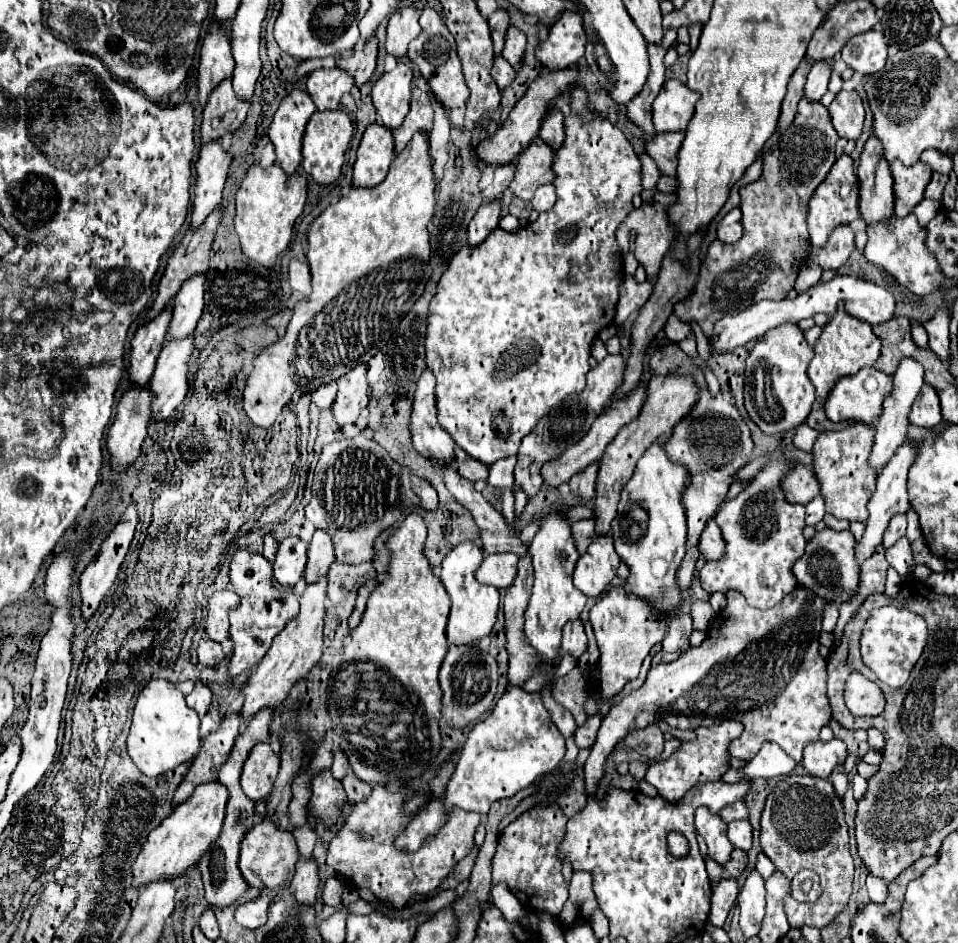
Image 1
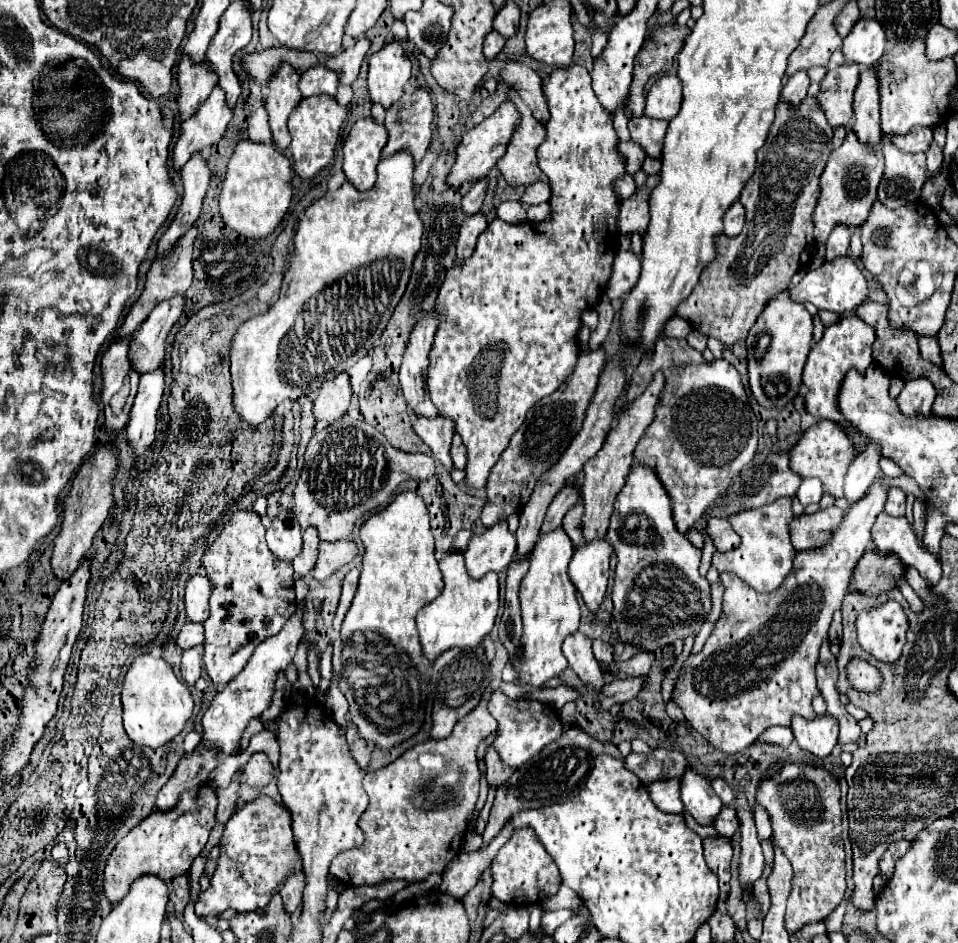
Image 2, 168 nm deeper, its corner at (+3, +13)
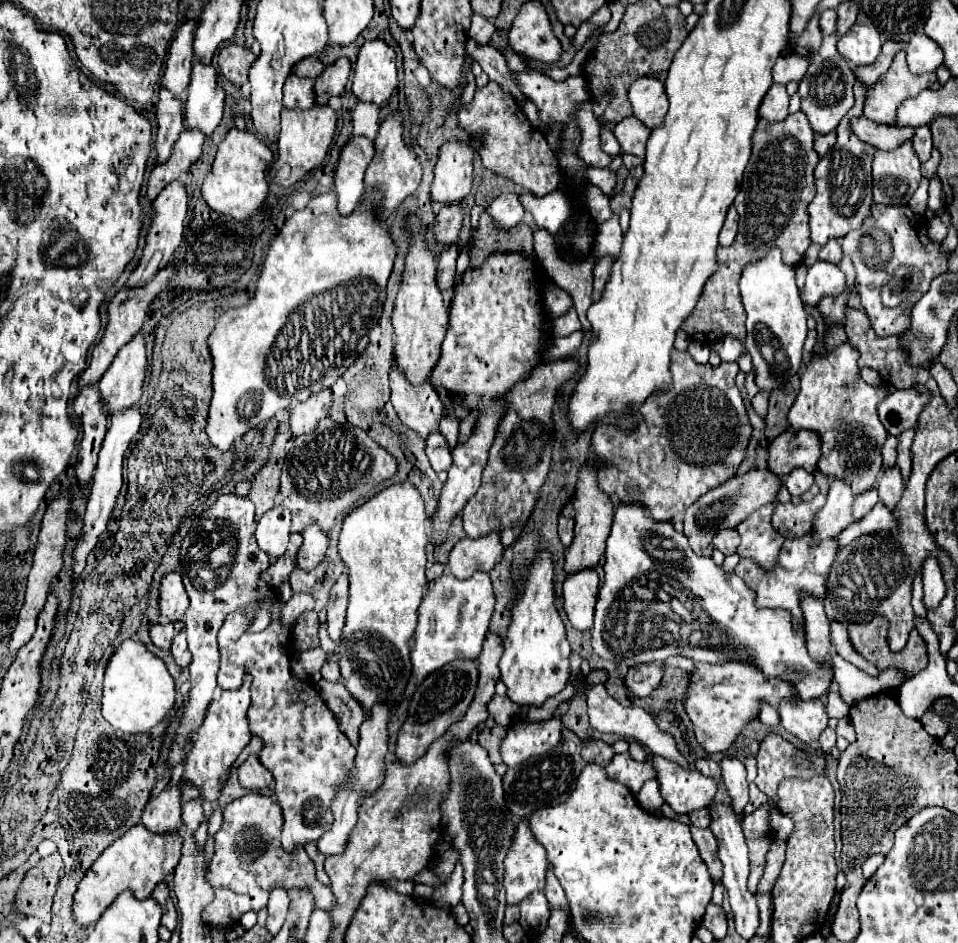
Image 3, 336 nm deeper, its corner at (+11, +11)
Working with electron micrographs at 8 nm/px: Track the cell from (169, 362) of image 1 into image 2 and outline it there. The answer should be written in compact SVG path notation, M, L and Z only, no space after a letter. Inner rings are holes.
M164 366L140 376L140 388L134 398L128 422L128 440L136 456L142 456L156 438L154 436L158 422L156 414L162 402L162 394L164 394Z

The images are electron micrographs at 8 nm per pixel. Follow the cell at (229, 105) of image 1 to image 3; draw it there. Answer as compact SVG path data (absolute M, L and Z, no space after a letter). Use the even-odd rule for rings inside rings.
M184 130L180 134L178 142L172 148L170 158L164 164L156 166L150 174L148 188L146 188L148 200L154 200L166 184L178 180L182 174L188 172L188 168L202 154L202 142L204 142L204 134L200 134L198 130Z

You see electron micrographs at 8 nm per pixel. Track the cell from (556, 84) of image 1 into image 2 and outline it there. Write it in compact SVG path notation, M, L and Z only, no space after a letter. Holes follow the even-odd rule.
M508 100L508 102L500 104L500 108L490 118L486 118L482 124L468 130L462 136L462 142L456 150L456 162L448 174L448 186L458 188L466 182L474 182L474 180L488 176L488 172L494 168L494 164L504 156L506 146L512 140L512 134L516 132L518 126L520 126L520 112L518 112L516 104Z

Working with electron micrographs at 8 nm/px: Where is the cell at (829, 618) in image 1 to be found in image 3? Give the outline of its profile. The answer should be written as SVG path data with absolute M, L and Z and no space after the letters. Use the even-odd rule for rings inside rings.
M832 622L832 624L830 624L830 640L832 640L834 650L836 650L844 660L848 660L848 662L854 664L856 668L864 670L868 676L878 676L878 668L876 668L872 662L862 660L862 656L854 650L854 646L852 646L852 642L850 642L850 638L848 638L848 630L846 630L844 624L840 624L840 622Z

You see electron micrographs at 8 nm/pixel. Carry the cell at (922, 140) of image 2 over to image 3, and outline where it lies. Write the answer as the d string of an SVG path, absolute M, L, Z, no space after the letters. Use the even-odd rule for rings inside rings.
M864 116L850 120L850 130L864 142L880 148L880 150L892 150L892 146L900 146L900 142L910 140L914 134L914 128L888 128L886 124L876 124Z

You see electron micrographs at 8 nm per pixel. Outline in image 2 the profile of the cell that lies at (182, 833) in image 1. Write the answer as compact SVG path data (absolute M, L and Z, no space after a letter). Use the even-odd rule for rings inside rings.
M206 782L188 792L184 792L178 804L166 812L156 810L134 826L114 848L104 870L104 894L112 904L120 902L132 886L132 882L144 874L160 876L162 880L172 880L180 874L186 874L194 858L202 852L208 842L208 834L216 824L216 790Z

